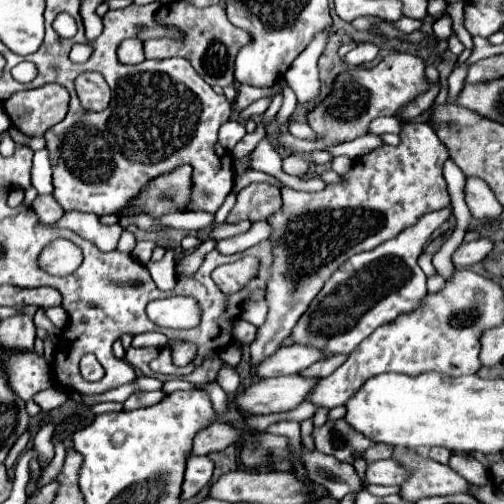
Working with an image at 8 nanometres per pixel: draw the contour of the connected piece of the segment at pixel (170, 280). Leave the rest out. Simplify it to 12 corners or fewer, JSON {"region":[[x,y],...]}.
{"region":[[167,244],[151,276],[161,290],[175,284],[175,248]]}

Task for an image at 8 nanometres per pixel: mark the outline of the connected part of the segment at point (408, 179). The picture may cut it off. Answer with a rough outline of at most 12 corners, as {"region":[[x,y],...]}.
{"region":[[437,134],[359,158],[343,184],[283,190],[253,368],[331,274],[449,206]]}

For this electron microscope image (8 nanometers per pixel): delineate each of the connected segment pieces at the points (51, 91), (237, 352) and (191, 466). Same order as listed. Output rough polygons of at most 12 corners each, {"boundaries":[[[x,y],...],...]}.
{"boundaries":[[[61,84],[23,90],[3,102],[25,136],[43,136],[67,114]],[[231,344],[219,356],[231,364],[237,366],[241,362],[241,346]],[[191,456],[185,470],[183,500],[207,486],[213,462]]]}

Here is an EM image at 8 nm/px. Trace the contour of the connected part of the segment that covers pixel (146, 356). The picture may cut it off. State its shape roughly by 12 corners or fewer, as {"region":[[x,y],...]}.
{"region":[[129,348],[125,360],[145,376],[155,376],[149,362],[157,348]]}

